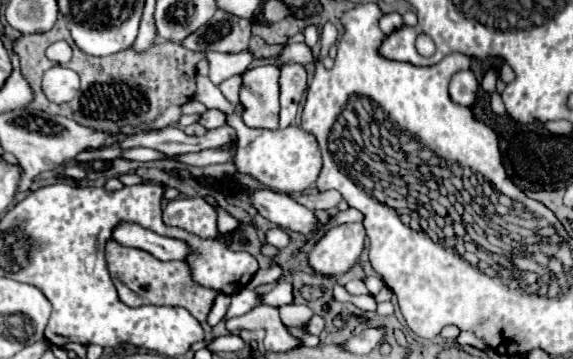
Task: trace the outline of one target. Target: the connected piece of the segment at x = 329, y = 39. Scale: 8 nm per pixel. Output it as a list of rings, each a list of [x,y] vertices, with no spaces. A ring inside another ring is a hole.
[[[325,24],[325,26],[321,28],[321,52],[319,52],[319,56],[317,56],[319,62],[327,56],[329,46],[335,44],[337,38],[339,38],[339,30],[337,30],[333,24]]]

